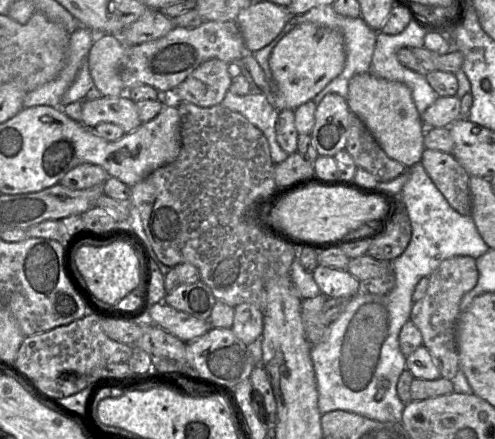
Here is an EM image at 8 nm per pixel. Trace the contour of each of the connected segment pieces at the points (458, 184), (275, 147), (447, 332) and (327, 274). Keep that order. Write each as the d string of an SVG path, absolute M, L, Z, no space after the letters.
M425 149L420 163L449 205L459 214L470 216L470 175L454 156L438 150Z
M228 90L220 105L231 111L239 112L264 134L275 165L288 158L289 154L280 147L276 140L275 125L279 111L269 102L264 93L239 96Z
M455 256L446 259L429 275L429 285L424 297L413 303L410 320L419 329L423 345L429 351L442 377L452 380L459 370L456 344L456 324L460 315L460 302L478 281L476 259Z
M318 265L313 278L320 292L327 297L352 298L362 291L362 282L347 270Z

